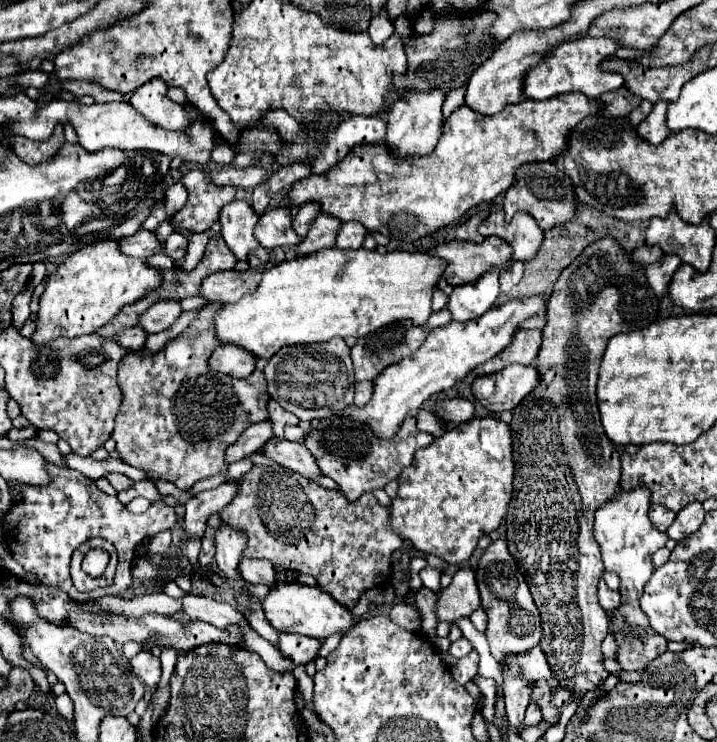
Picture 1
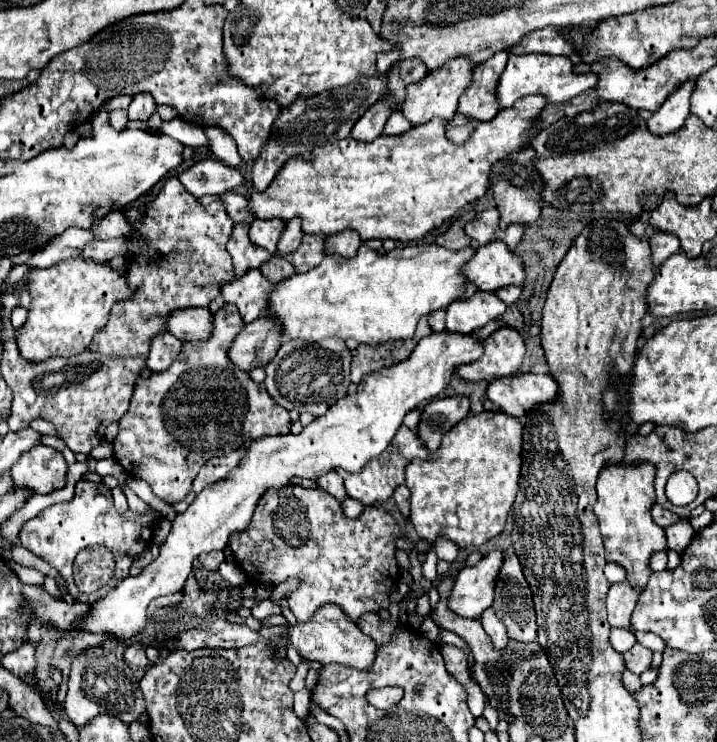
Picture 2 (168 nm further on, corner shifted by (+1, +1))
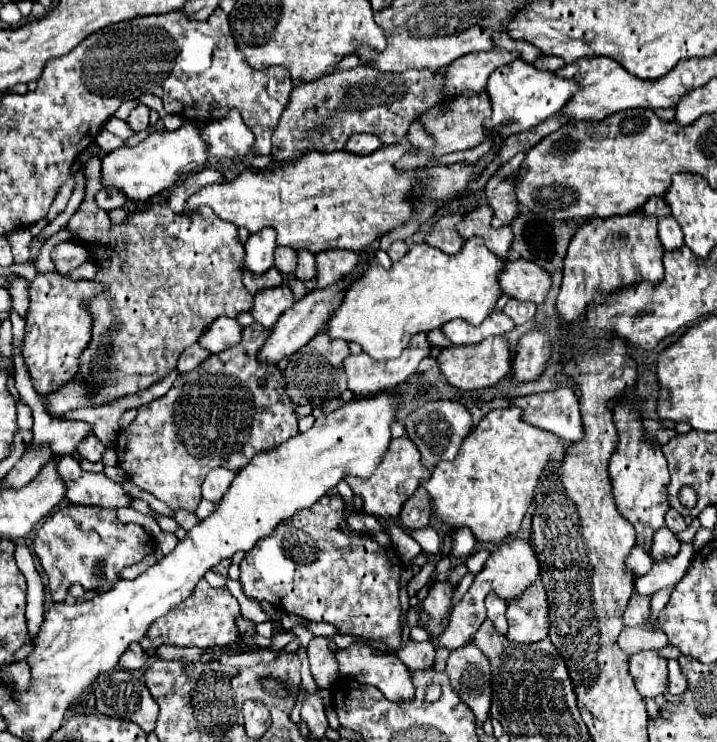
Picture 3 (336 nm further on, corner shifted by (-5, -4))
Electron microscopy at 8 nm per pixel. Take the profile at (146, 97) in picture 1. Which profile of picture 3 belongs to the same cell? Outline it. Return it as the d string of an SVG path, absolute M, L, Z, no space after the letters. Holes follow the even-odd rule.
M138 105L130 117L128 117L128 125L134 129L134 131L144 131L148 127L148 115L150 115L150 107L146 105Z

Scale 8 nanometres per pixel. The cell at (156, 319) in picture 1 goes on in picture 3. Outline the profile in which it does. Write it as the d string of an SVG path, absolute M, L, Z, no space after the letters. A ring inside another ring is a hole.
M218 317L210 327L206 327L206 333L202 333L202 339L198 339L198 345L208 349L210 353L222 353L236 345L240 341L240 323L230 317Z

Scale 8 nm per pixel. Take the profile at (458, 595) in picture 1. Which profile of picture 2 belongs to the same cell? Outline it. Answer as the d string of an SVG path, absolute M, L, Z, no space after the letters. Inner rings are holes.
M492 550L476 566L462 568L448 598L448 608L464 618L478 618L486 608L490 608L502 560L504 552Z

